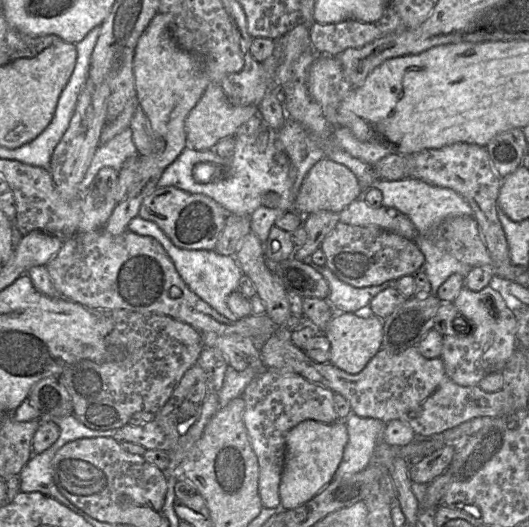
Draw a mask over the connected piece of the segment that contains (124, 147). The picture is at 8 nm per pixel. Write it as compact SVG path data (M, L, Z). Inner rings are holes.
M131 126L104 144L100 144L90 163L86 174L78 189L80 194L85 194L94 178L103 167L112 167L118 172L129 158L140 156L134 141Z

